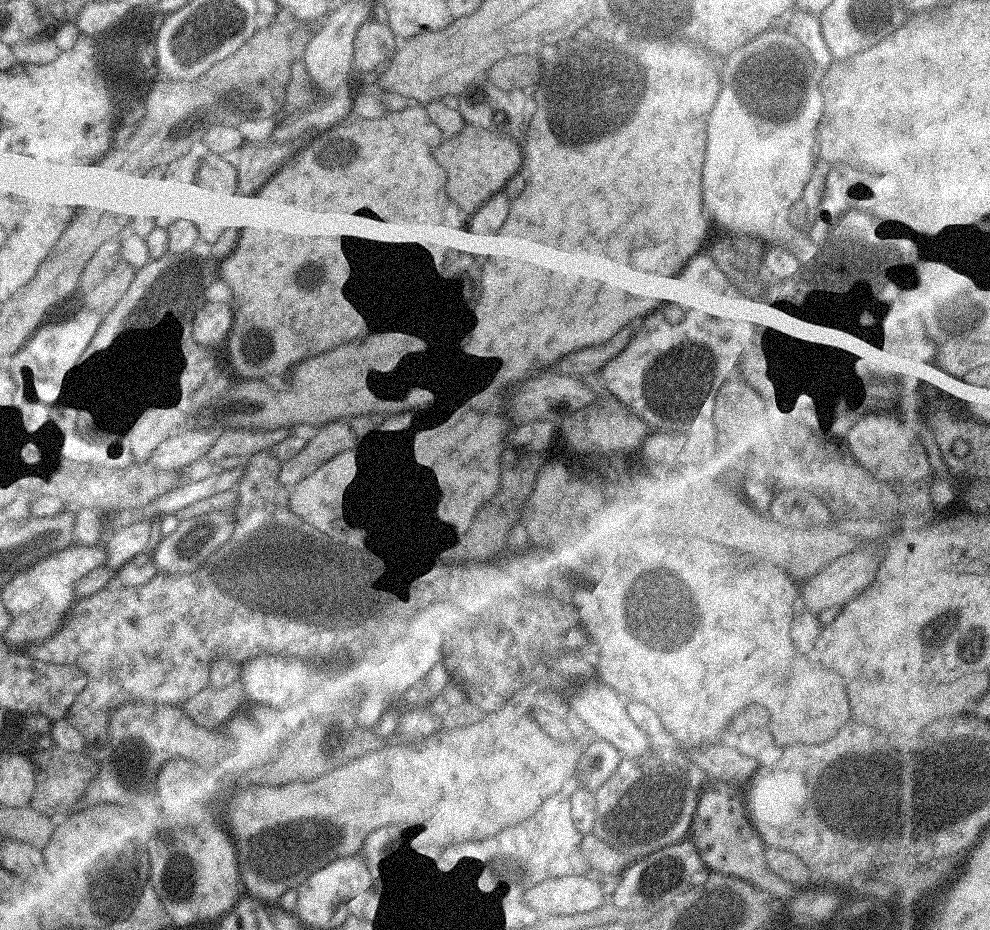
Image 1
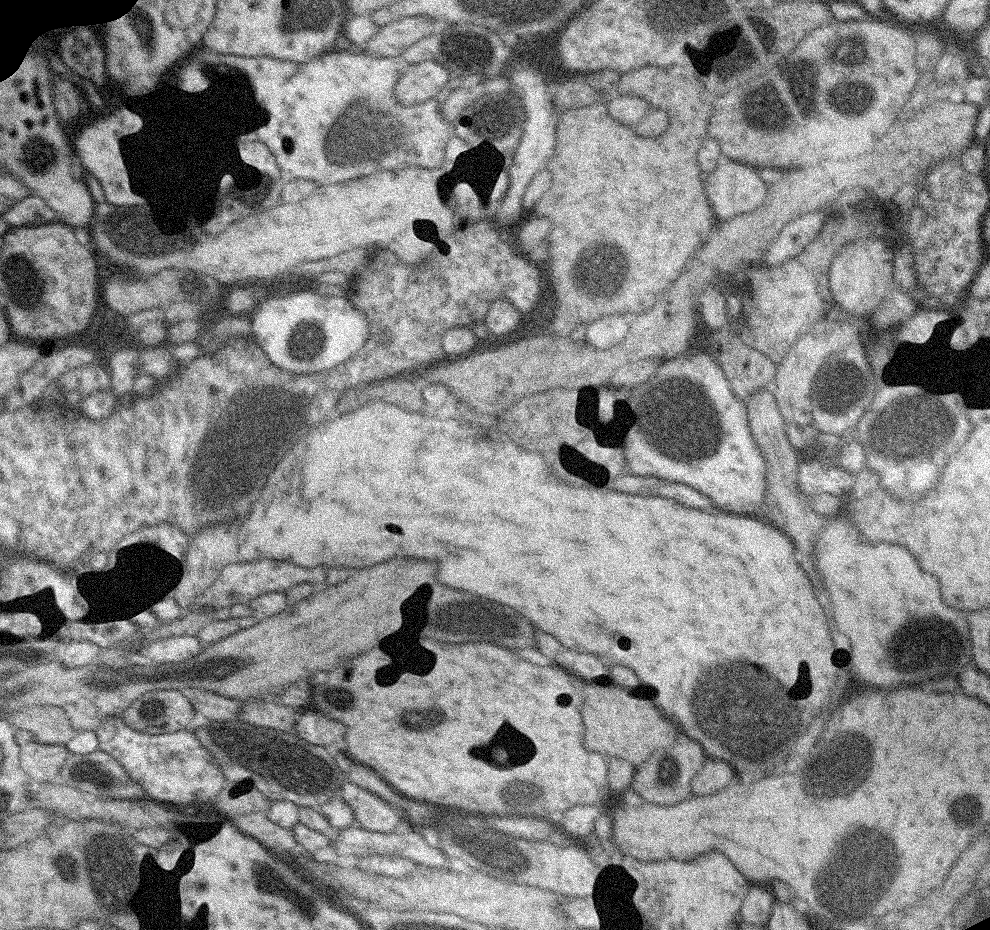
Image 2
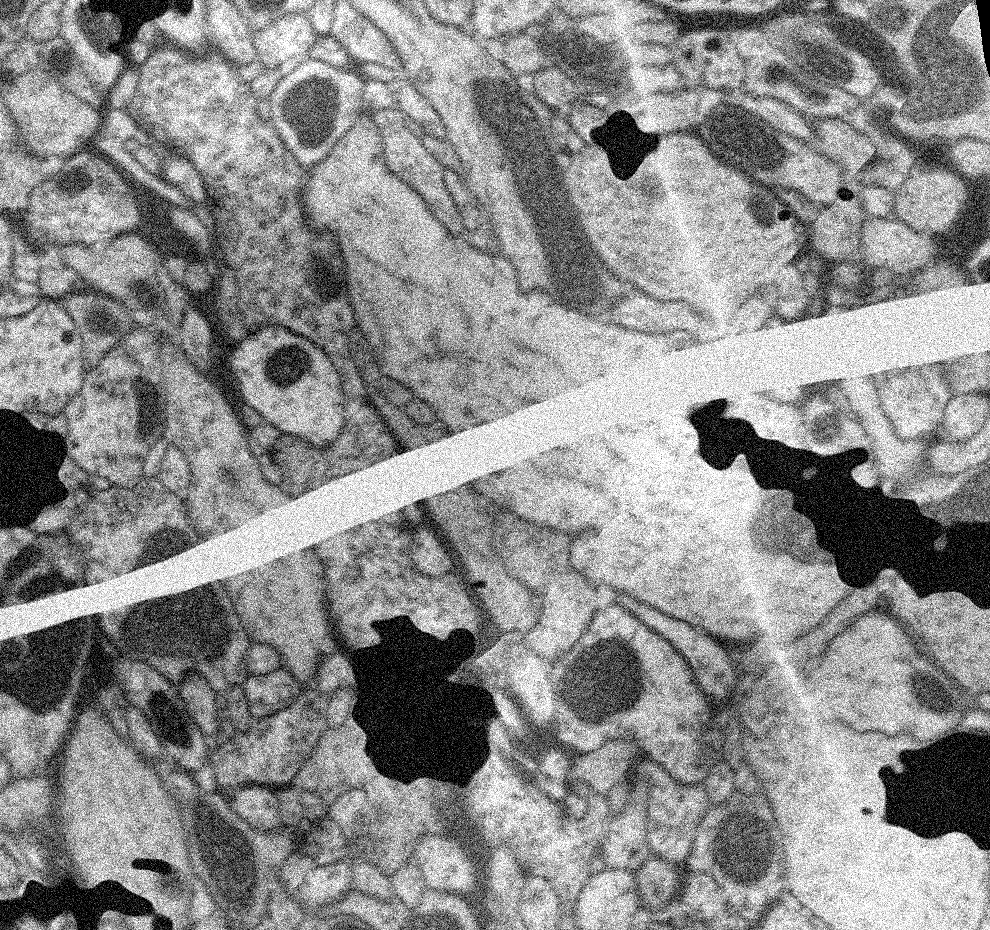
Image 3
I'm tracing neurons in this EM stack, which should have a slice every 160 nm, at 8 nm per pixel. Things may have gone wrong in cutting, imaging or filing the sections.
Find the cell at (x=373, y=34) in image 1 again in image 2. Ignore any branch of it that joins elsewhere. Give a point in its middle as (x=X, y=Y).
(x=568, y=872)

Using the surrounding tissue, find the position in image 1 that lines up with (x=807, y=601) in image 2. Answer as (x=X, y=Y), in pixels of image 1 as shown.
(x=701, y=158)

